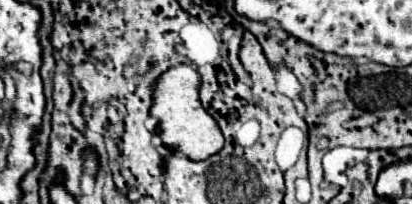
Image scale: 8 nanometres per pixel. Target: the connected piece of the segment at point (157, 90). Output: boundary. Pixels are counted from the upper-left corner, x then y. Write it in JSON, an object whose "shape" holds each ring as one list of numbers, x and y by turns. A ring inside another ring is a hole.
{"shape":[[177,64,163,72,153,84,153,104,149,114,157,120,161,142,175,152,183,152,189,160,205,160,223,148,223,134,217,122,203,110,199,102,201,78,189,64]]}

